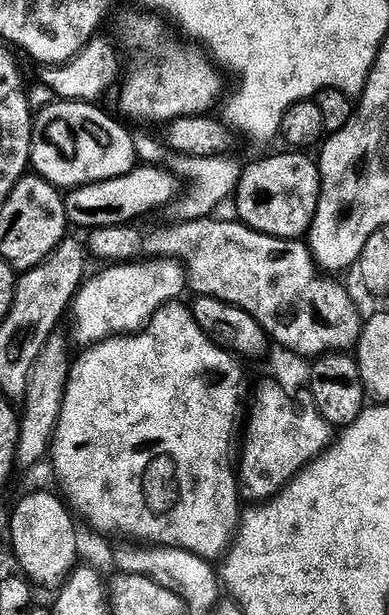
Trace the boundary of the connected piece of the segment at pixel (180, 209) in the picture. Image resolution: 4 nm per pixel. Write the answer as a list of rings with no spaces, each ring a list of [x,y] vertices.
[[[136,129],[132,134],[134,149],[137,160],[147,166],[161,166],[171,172],[183,182],[188,181],[190,187],[188,195],[178,197],[167,207],[163,208],[163,222],[171,225],[174,223],[189,223],[190,221],[202,220],[213,216],[215,211],[227,198],[235,194],[241,181],[241,173],[244,168],[243,161],[232,156],[232,153],[215,155],[214,157],[186,157],[180,153],[174,153],[163,140],[150,135],[148,132]]]

